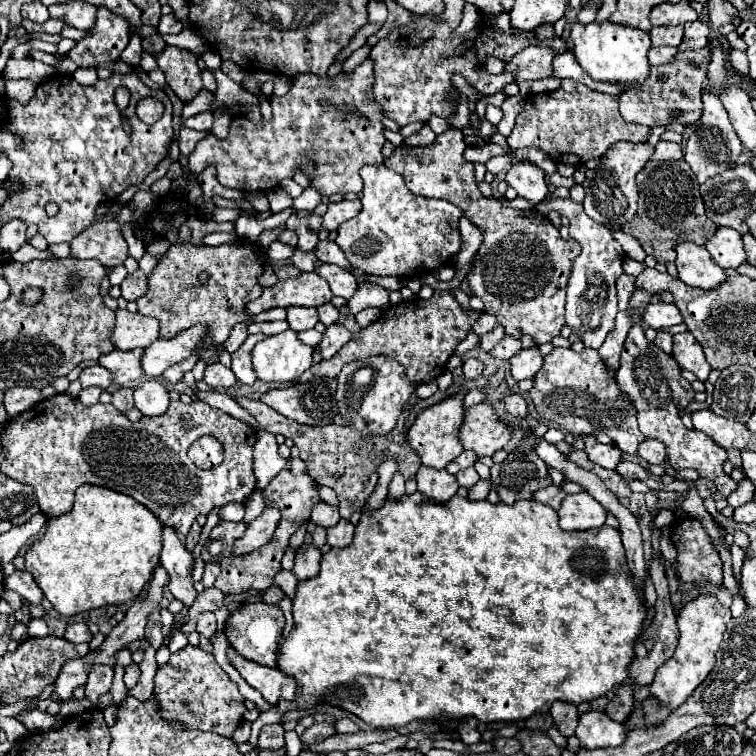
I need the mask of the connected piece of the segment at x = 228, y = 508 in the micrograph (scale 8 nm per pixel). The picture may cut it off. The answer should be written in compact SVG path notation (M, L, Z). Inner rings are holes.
M229 503L221 507L221 519L227 521L241 521L245 515L245 503Z

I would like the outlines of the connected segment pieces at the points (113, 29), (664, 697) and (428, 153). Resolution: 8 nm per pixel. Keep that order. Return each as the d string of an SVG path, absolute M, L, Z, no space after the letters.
M97 9L97 25L89 31L89 37L81 39L67 57L79 67L93 67L117 61L129 43L129 21L121 15L113 15L109 9Z
M699 595L697 599L689 601L677 615L677 625L681 631L677 649L673 657L657 669L651 683L651 695L665 703L669 709L677 709L681 703L685 703L687 697L705 681L705 677L713 669L717 661L715 655L719 651L719 643L723 641L723 631L727 629L729 619L729 607L723 607L715 595Z
M447 129L445 133L437 135L435 141L427 147L397 147L395 153L389 159L385 159L385 165L391 171L399 173L405 179L409 191L413 191L415 195L445 199L457 205L475 227L485 231L473 269L467 275L471 295L479 297L485 303L485 311L497 317L499 325L503 325L507 335L517 339L521 339L521 335L531 335L537 345L549 343L553 337L561 333L561 327L565 325L565 289L567 289L571 265L575 257L581 253L581 245L577 245L577 241L573 239L563 239L559 235L559 229L555 229L549 223L549 219L537 211L511 209L493 197L489 199L483 197L475 181L473 163L461 159L465 149L467 145L463 141L463 133L459 129Z

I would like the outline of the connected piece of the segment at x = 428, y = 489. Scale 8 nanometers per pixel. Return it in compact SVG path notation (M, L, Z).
M423 465L415 477L417 489L433 501L449 501L459 489L455 475L447 473L445 469L431 469Z

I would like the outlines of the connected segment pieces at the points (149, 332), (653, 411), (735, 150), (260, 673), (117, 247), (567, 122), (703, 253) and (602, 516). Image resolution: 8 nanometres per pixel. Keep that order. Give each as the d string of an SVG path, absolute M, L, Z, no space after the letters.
M117 309L113 345L121 351L149 347L159 337L159 321L127 309Z
M635 289L631 295L631 301L629 301L629 311L633 313L633 325L629 329L629 337L627 337L623 353L621 353L623 355L621 365L617 369L619 389L635 405L641 433L649 439L659 439L661 443L665 443L671 467L697 469L701 473L701 477L707 477L717 483L717 489L721 495L729 497L737 489L737 483L723 471L723 463L727 459L725 449L719 447L709 435L695 431L695 429L689 431L681 423L679 411L683 407L687 407L695 395L695 391L691 389L691 383L681 377L681 367L673 359L673 355L663 353L661 349L657 349L657 345L653 341L649 341L645 337L645 331L641 327L641 315L647 309L649 297L651 297L649 291Z
M703 93L703 117L695 123L685 141L685 161L691 165L693 173L697 175L697 181L703 183L709 177L715 177L737 165L741 149L743 149L741 139L737 137L733 125L729 123L727 111L723 109L719 97L715 93Z
M233 647L227 649L227 659L241 673L241 677L263 695L265 701L275 705L279 699L291 701L295 697L295 689L297 689L295 679L283 675L279 669L257 665L255 661L247 661Z
M95 221L79 237L71 241L71 257L99 259L105 267L123 265L127 259L127 243L119 231L117 221Z
M563 79L557 91L525 97L523 111L517 115L515 127L507 137L507 145L511 149L539 147L555 161L563 161L569 155L589 161L605 155L615 141L643 143L649 139L649 133L649 127L627 123L619 115L617 97L597 93L573 79Z
M681 243L675 249L679 279L689 287L699 289L715 289L725 281L725 271L711 259L709 251L695 243Z
M567 495L559 507L559 525L565 531L585 531L601 527L607 519L607 511L589 495Z

